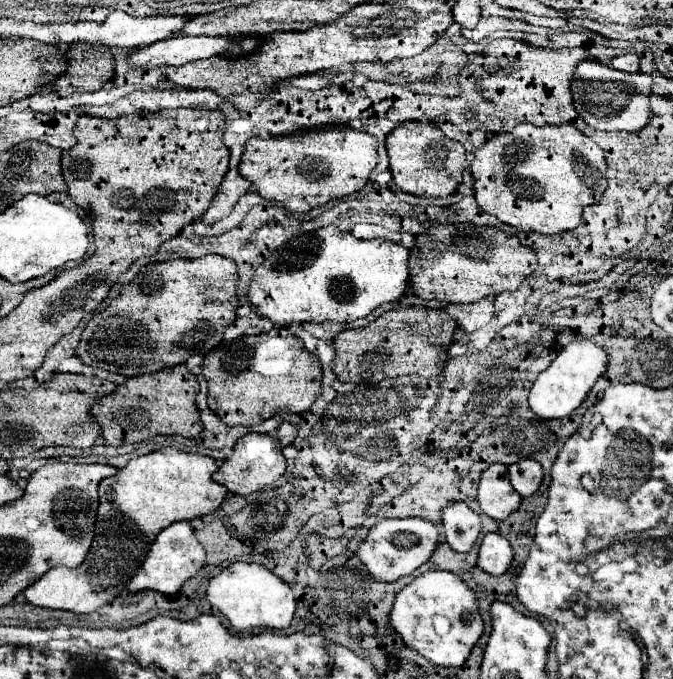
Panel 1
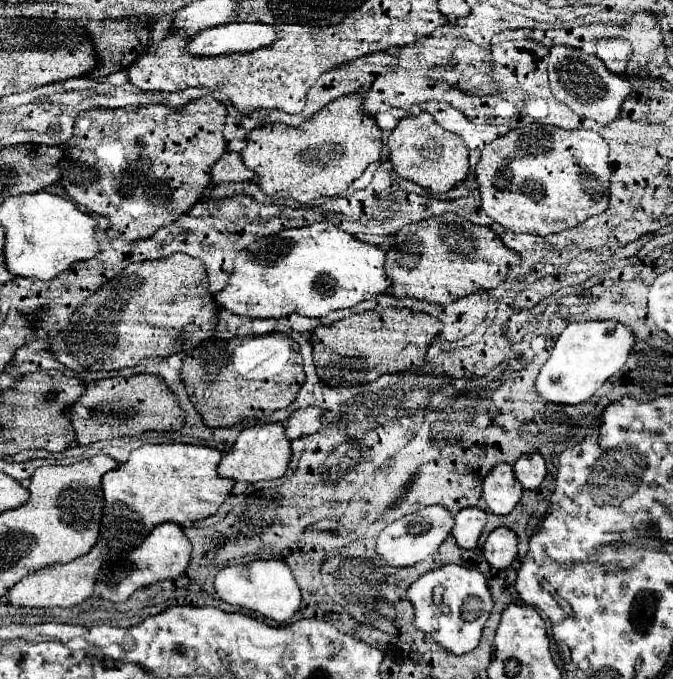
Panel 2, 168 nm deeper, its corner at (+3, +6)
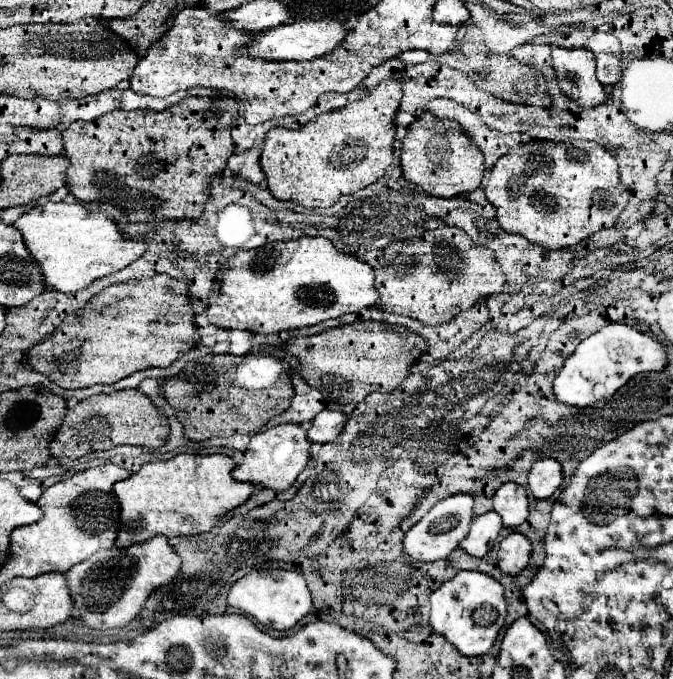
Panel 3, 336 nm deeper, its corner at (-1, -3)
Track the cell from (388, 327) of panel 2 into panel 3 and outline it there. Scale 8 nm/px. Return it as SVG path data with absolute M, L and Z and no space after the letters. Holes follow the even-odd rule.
M357 320L315 336L287 340L285 352L299 360L299 376L329 402L357 402L371 392L391 392L425 352L425 340L403 326Z

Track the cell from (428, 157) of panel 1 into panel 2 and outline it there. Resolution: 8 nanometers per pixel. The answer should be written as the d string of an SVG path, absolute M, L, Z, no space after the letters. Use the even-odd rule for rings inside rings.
M429 113L401 119L399 125L391 131L387 145L389 145L389 161L393 165L393 171L399 177L417 183L419 187L431 193L447 193L467 177L469 171L467 145L459 135L439 127L439 123Z

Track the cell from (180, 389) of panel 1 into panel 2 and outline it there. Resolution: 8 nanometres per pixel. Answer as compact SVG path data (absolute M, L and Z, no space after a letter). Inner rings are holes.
M139 373L133 377L109 377L91 383L79 401L71 407L71 423L79 445L145 431L179 431L185 425L185 413L177 395L159 375Z

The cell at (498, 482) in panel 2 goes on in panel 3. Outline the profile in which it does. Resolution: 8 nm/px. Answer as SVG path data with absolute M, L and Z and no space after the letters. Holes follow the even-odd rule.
M505 482L493 496L495 512L503 518L505 528L515 528L523 524L529 516L527 490L515 482Z

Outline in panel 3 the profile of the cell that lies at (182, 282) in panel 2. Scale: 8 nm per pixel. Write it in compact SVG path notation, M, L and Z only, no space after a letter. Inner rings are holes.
M155 274L153 278L113 284L99 292L95 298L91 298L91 302L87 302L83 310L69 314L61 326L53 330L53 334L31 346L27 350L23 366L45 374L51 382L65 390L89 388L95 384L113 384L145 368L171 366L177 358L181 358L181 354L189 352L195 346L195 330L193 310L187 298L187 282L173 280L167 274Z

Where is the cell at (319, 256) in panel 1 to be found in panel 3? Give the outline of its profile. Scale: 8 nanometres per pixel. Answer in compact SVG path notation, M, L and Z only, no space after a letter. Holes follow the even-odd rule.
M323 236L273 242L255 250L239 250L227 258L207 298L207 318L213 326L273 334L313 326L347 312L379 304L373 288L373 268L355 256L339 252Z

